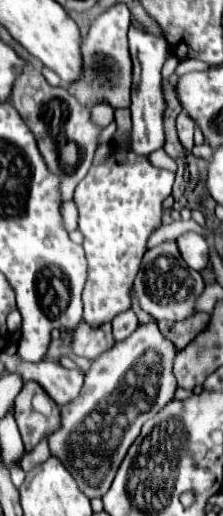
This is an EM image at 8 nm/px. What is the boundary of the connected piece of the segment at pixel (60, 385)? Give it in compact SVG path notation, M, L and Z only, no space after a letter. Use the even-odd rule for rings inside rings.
M42 360L40 364L20 364L16 362L16 368L20 368L20 374L24 380L34 380L38 382L46 394L58 404L68 404L80 394L84 374L80 370L66 370L58 362L48 362Z

